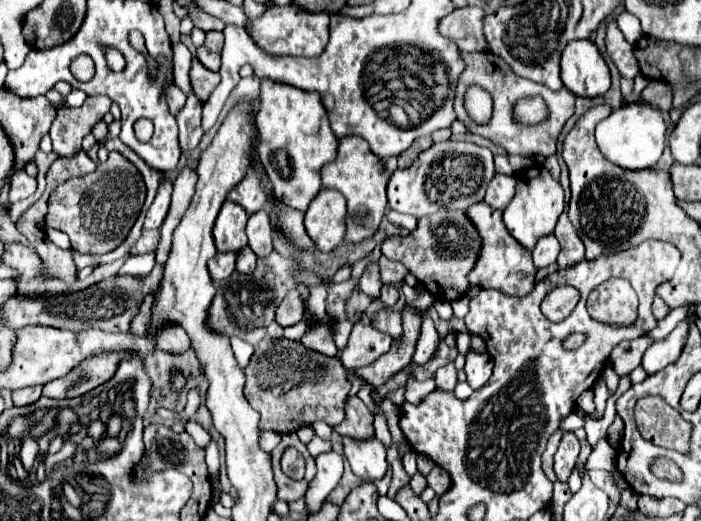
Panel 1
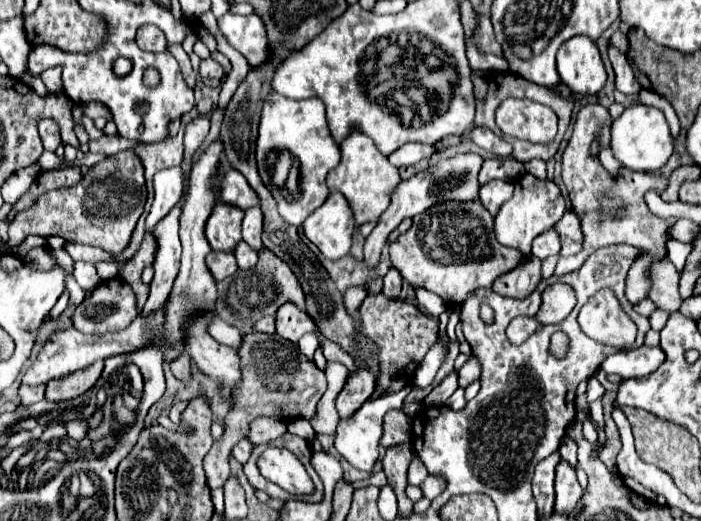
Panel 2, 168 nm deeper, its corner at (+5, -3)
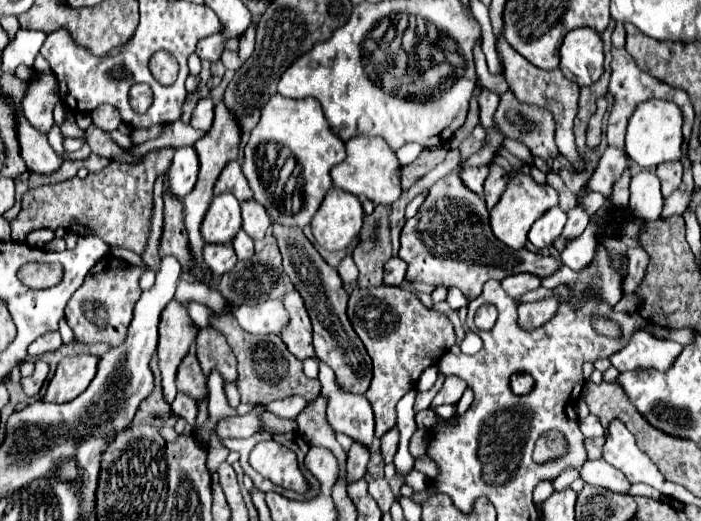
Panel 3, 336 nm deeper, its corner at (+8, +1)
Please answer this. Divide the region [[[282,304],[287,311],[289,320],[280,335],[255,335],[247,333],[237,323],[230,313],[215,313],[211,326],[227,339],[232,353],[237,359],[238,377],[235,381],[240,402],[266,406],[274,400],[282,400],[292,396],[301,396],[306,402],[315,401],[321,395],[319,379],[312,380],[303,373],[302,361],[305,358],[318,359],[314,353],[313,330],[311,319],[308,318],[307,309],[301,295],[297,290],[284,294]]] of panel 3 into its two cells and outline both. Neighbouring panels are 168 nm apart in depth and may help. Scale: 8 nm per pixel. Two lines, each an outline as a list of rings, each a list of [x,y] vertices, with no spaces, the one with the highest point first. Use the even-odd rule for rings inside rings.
[[[293,289],[288,294],[284,294],[282,304],[287,311],[289,320],[288,325],[285,325],[280,333],[280,337],[285,342],[290,354],[300,361],[305,358],[318,359],[317,353],[314,353],[311,319],[308,318],[301,295]]]
[[[215,313],[211,326],[227,339],[237,359],[238,377],[235,381],[240,402],[266,406],[274,400],[301,396],[306,402],[315,401],[321,395],[319,379],[312,380],[303,373],[302,361],[290,354],[285,342],[276,334],[255,335],[247,333],[230,313]]]

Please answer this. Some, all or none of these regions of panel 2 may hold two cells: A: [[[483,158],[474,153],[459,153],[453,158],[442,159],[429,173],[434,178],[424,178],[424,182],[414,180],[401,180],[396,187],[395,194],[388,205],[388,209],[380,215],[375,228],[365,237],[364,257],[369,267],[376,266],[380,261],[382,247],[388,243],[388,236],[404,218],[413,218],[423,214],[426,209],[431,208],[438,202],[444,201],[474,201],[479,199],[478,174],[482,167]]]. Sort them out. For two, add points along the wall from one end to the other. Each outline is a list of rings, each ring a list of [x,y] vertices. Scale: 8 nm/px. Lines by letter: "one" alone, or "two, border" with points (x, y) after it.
A: one

